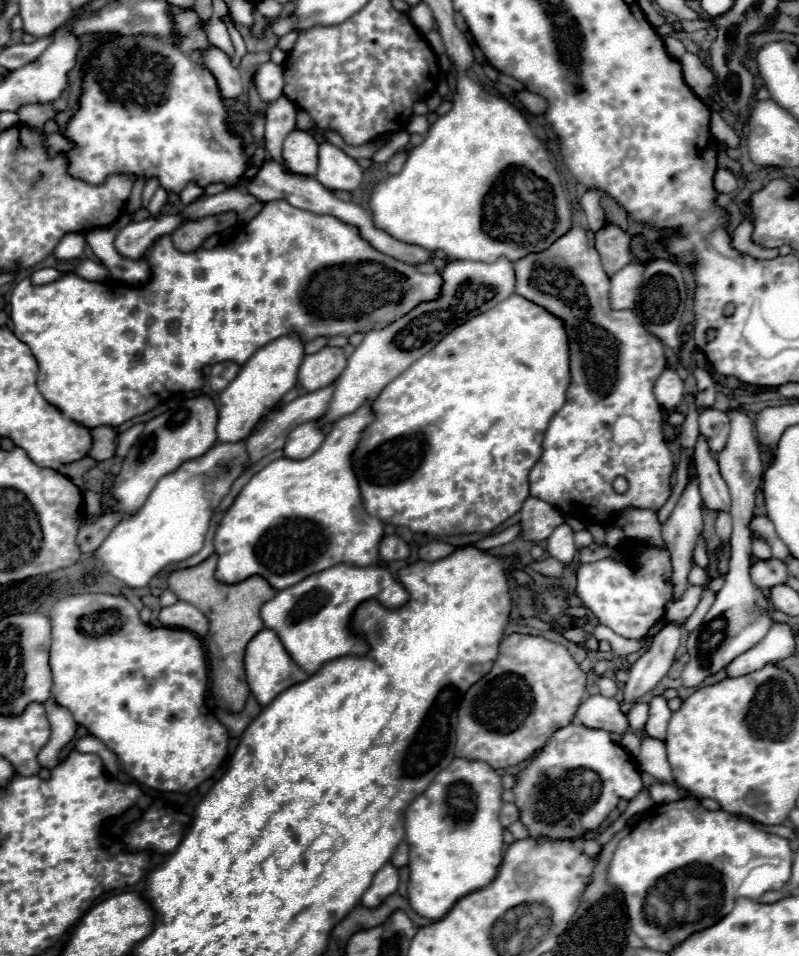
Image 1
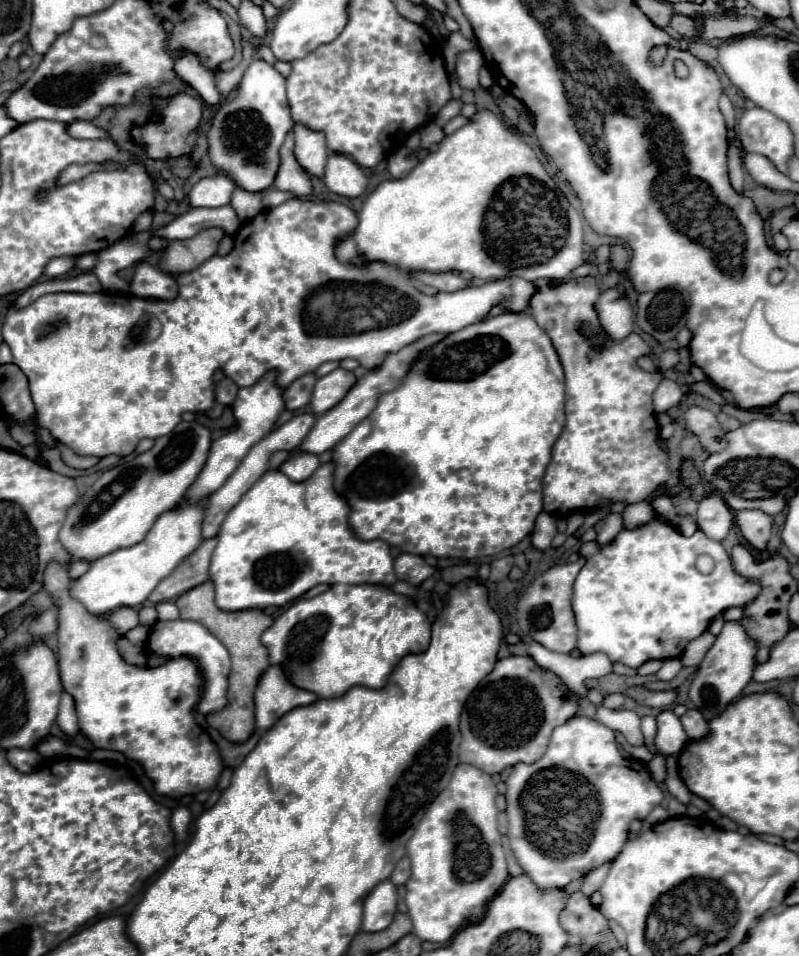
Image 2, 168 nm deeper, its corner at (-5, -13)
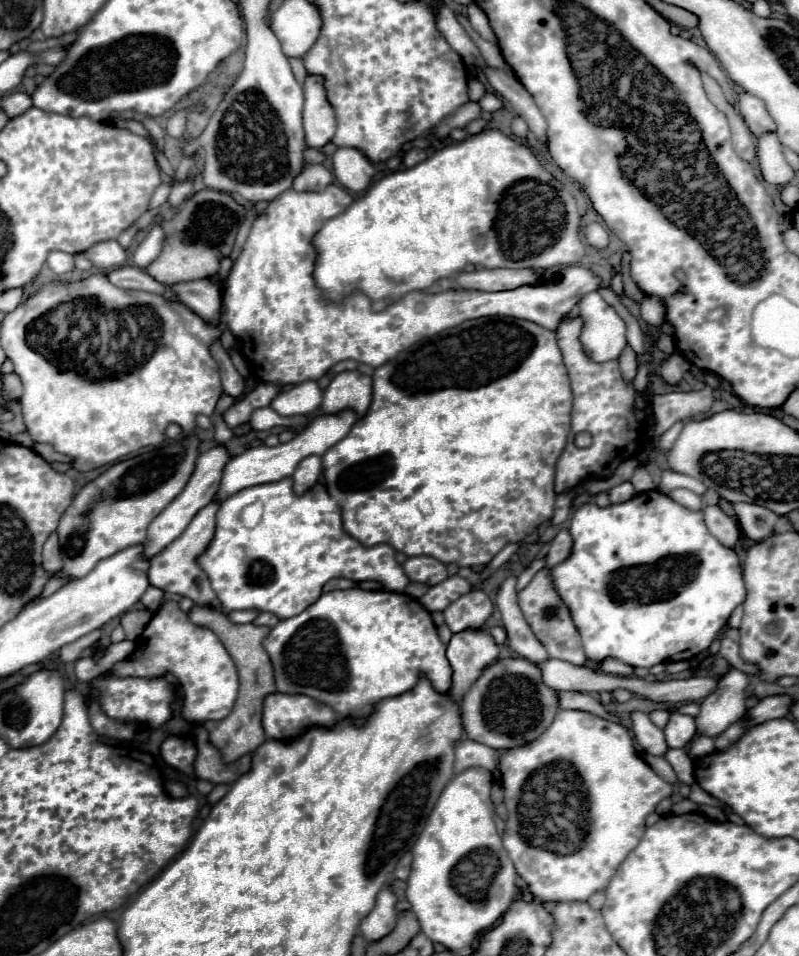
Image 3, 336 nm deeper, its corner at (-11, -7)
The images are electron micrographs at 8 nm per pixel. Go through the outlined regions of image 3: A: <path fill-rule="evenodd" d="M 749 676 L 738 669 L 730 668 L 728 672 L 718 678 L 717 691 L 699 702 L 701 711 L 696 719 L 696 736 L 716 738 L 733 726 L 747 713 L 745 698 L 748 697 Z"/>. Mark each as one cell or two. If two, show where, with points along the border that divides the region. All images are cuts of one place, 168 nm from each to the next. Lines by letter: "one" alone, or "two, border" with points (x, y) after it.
A: one

